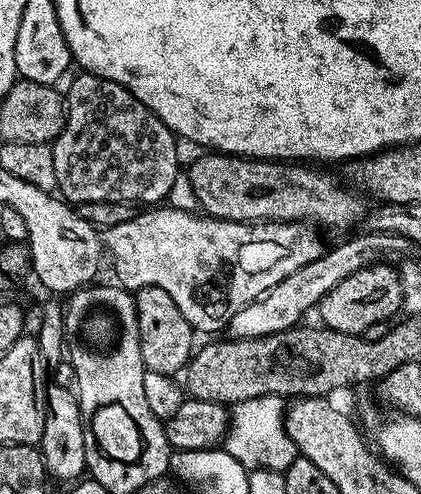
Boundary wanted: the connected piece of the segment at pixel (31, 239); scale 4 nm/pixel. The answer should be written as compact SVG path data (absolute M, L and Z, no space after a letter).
M38 188L35 189L34 196L36 196L36 212L24 210L22 211L22 218L26 221L26 230L28 231L26 243L28 246L28 253L32 256L32 272L34 276L40 279L42 287L49 288L52 292L71 294L78 288L91 286L97 282L107 282L116 288L126 288L129 290L145 288L146 286L158 286L162 290L166 290L166 294L170 294L170 298L174 298L174 303L178 306L178 310L182 310L182 318L186 318L186 322L190 322L190 326L197 333L223 333L228 327L230 318L234 318L234 314L238 314L238 310L242 310L242 306L254 302L260 296L264 295L264 293L269 292L271 288L278 286L278 282L282 282L282 278L294 274L294 270L302 270L302 266L314 262L326 251L325 245L320 245L319 234L321 235L321 233L317 231L315 227L309 226L304 222L245 222L242 220L218 220L215 216L207 214L183 212L171 206L156 206L151 210L137 211L136 216L130 218L130 222L122 222L118 226L110 226L109 228L98 228L93 226L90 222L86 222L86 218L82 218L79 211L77 211L71 203L61 199L59 195Z

